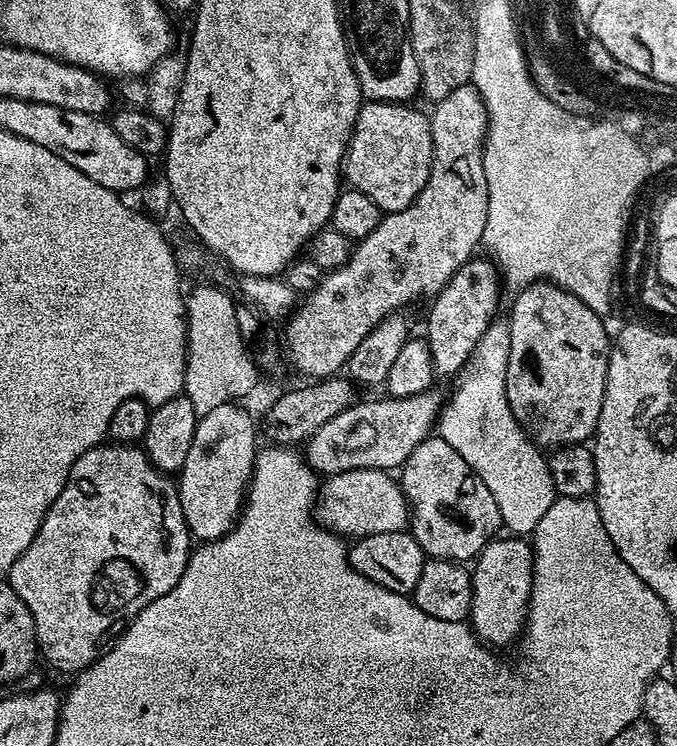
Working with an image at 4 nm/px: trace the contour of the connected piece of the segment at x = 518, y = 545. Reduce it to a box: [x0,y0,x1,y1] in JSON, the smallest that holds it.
[470,538,532,646]

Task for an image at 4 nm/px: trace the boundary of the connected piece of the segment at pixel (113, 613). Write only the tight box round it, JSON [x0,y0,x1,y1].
[6,442,190,674]

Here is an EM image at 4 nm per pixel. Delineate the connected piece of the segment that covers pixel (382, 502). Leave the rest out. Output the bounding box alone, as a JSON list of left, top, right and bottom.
[314,468,410,538]

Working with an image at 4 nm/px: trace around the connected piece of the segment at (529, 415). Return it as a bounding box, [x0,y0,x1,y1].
[504,282,610,446]

